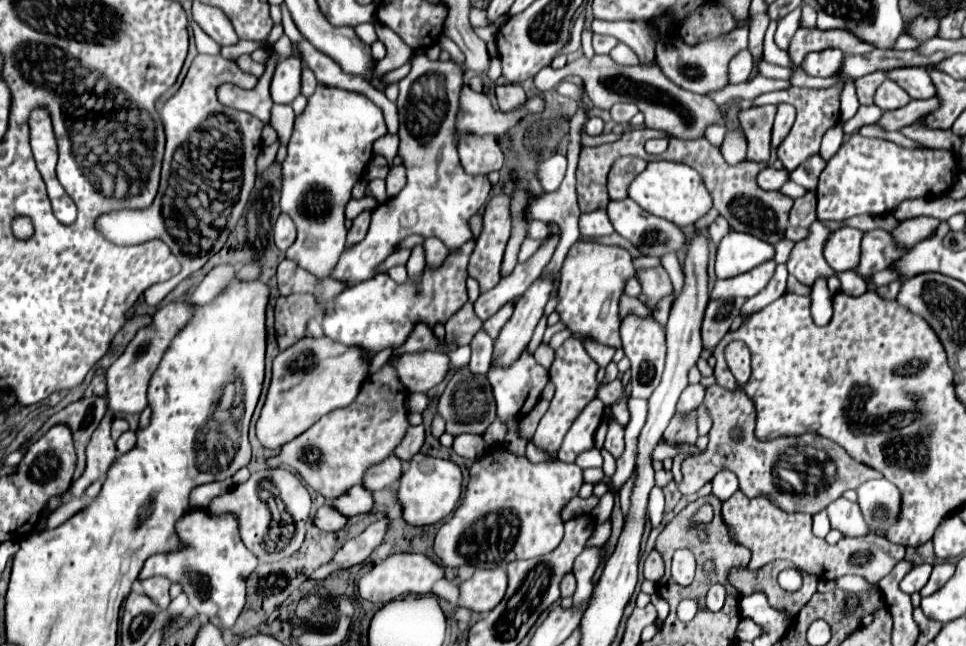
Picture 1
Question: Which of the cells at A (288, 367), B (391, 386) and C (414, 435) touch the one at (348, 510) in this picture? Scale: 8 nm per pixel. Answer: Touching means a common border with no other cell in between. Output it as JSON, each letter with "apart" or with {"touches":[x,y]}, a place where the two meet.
{"A":"apart","B":{"touches":[344,492]},"C":"apart"}

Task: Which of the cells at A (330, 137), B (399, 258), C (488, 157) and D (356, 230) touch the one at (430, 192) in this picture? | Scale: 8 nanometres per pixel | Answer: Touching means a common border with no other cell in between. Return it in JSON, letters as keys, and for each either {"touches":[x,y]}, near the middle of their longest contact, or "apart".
{"A":{"touches":[337,261]},"B":{"touches":[383,261]},"C":{"touches":[463,167]},"D":{"touches":[364,236]}}

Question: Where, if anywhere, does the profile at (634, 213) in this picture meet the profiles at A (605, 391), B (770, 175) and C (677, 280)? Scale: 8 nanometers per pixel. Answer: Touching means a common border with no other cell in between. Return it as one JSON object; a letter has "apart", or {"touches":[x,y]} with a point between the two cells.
{"A":"apart","B":"apart","C":{"touches":[668,252]}}

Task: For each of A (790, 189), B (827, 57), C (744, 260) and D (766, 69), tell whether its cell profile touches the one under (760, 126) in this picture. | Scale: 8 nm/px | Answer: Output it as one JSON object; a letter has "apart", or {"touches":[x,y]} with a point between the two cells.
{"A":"apart","B":"apart","C":"apart","D":"apart"}

